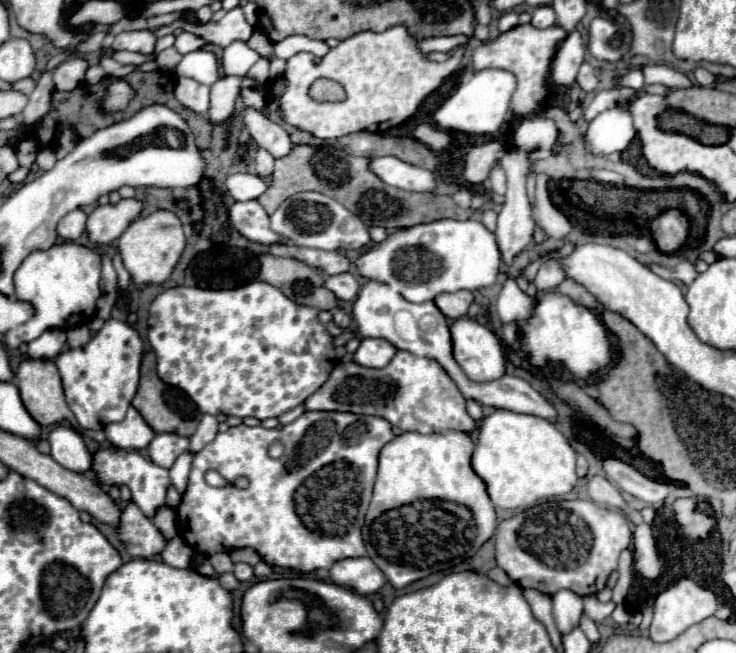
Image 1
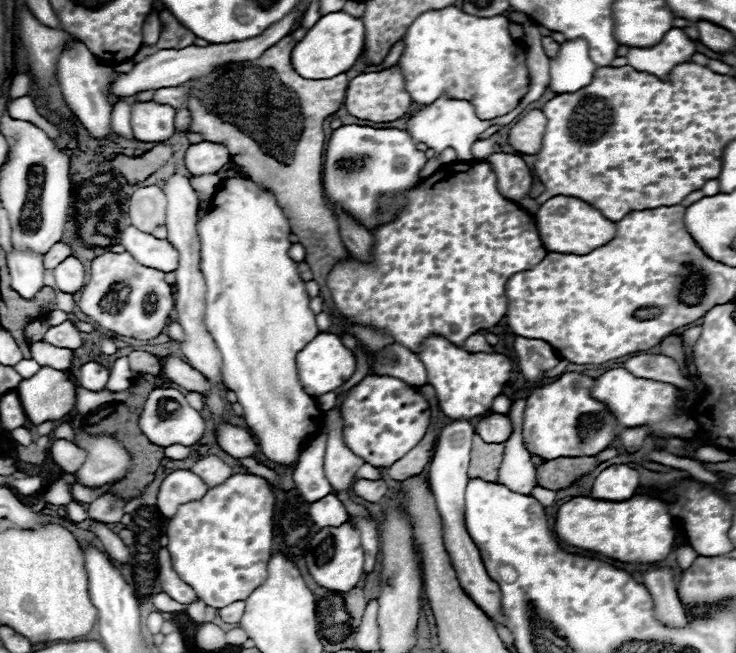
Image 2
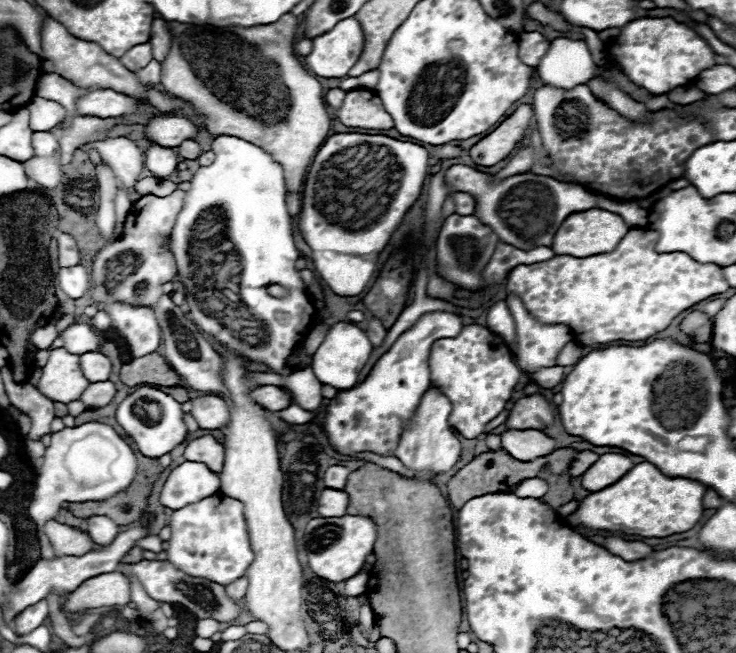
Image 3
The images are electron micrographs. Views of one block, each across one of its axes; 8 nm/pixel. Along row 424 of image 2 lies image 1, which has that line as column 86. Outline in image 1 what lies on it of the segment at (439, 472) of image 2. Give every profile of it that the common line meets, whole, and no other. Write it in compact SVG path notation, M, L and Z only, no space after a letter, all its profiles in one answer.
M58 426L50 432L48 440L52 446L50 454L60 466L78 474L92 470L92 454L86 448L82 436L74 428Z

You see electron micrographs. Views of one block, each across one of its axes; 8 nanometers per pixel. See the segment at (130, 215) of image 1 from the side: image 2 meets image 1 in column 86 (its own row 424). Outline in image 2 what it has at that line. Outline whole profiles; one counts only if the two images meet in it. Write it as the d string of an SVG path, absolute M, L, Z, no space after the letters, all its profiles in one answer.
M222 424L216 430L216 440L218 440L220 448L234 458L254 456L254 452L256 452L256 442L254 442L252 434L234 424Z

